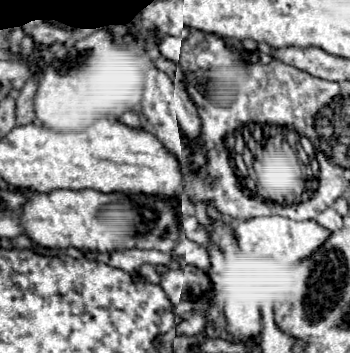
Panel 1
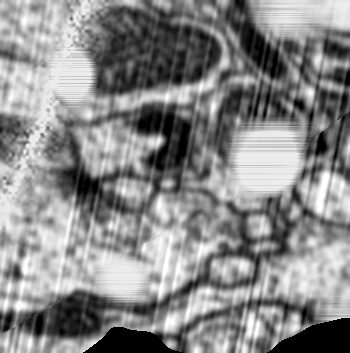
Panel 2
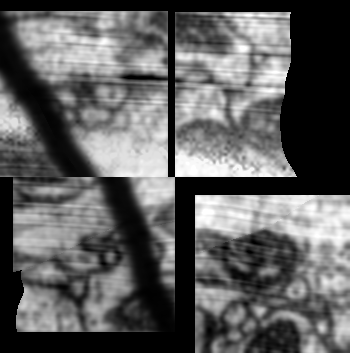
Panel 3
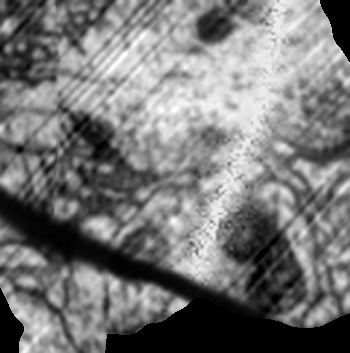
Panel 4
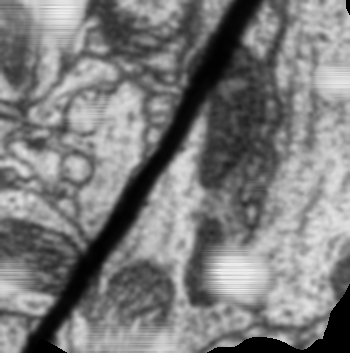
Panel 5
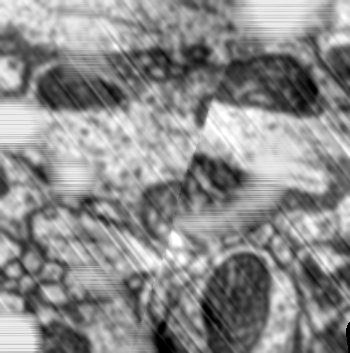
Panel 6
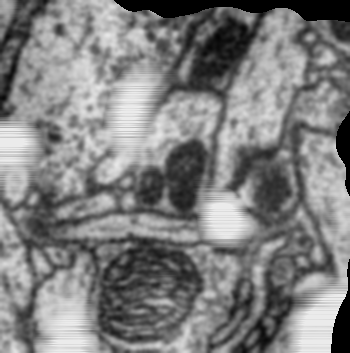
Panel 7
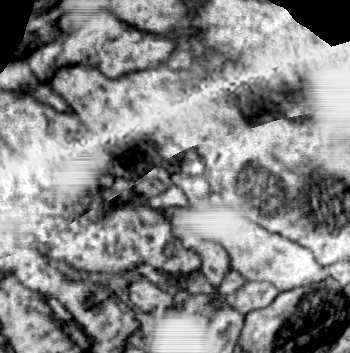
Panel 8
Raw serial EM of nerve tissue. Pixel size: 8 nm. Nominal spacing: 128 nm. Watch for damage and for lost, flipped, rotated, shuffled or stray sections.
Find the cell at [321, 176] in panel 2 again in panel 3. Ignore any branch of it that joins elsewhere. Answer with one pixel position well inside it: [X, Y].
[50, 231]

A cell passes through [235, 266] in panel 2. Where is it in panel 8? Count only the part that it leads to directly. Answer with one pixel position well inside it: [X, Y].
[152, 300]

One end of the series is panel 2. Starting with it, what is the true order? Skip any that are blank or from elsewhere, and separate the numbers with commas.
2, 7, 1, 8, 5, 6, 3, 4

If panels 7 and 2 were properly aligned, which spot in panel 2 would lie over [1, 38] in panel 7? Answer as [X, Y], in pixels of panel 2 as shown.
[78, 314]

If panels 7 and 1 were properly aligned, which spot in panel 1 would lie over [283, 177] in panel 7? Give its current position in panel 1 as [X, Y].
[122, 112]

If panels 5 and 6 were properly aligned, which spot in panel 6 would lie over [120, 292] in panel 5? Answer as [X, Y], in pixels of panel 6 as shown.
[298, 168]

